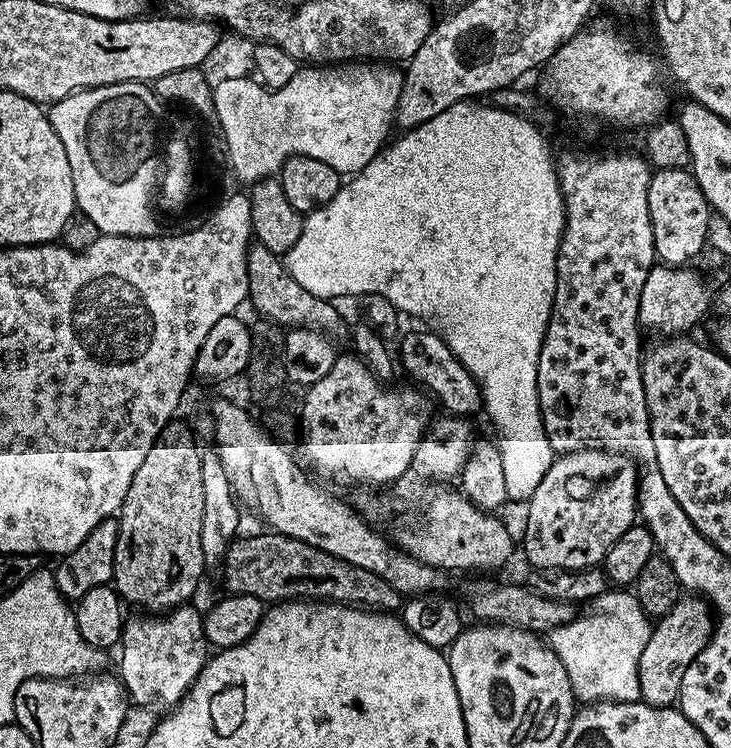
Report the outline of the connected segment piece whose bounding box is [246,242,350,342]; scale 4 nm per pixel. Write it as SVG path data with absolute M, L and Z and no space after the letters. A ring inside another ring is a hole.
M253 243L246 258L246 274L248 275L248 300L257 308L263 319L271 320L283 329L309 328L315 332L322 332L333 341L347 337L350 324L344 321L344 316L335 307L333 301L321 300L315 292L294 282L288 272L285 261L279 255L272 253L266 246Z

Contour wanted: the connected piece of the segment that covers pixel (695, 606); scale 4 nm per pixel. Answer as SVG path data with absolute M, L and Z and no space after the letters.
M681 598L672 609L655 621L650 642L638 660L640 700L655 708L667 708L680 699L682 674L712 637L714 612L703 598Z

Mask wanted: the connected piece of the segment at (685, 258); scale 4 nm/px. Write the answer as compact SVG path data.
M658 168L653 171L648 191L650 226L654 234L654 250L659 263L688 266L705 250L708 243L708 200L688 168Z

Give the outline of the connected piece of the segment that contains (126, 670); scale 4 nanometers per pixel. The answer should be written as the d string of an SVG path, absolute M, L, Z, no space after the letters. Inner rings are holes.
M193 606L173 608L167 614L132 614L124 621L124 632L118 645L120 652L120 672L118 679L131 703L148 712L167 714L192 688L192 684L203 670L210 655L210 645L204 633L204 617L201 609Z

